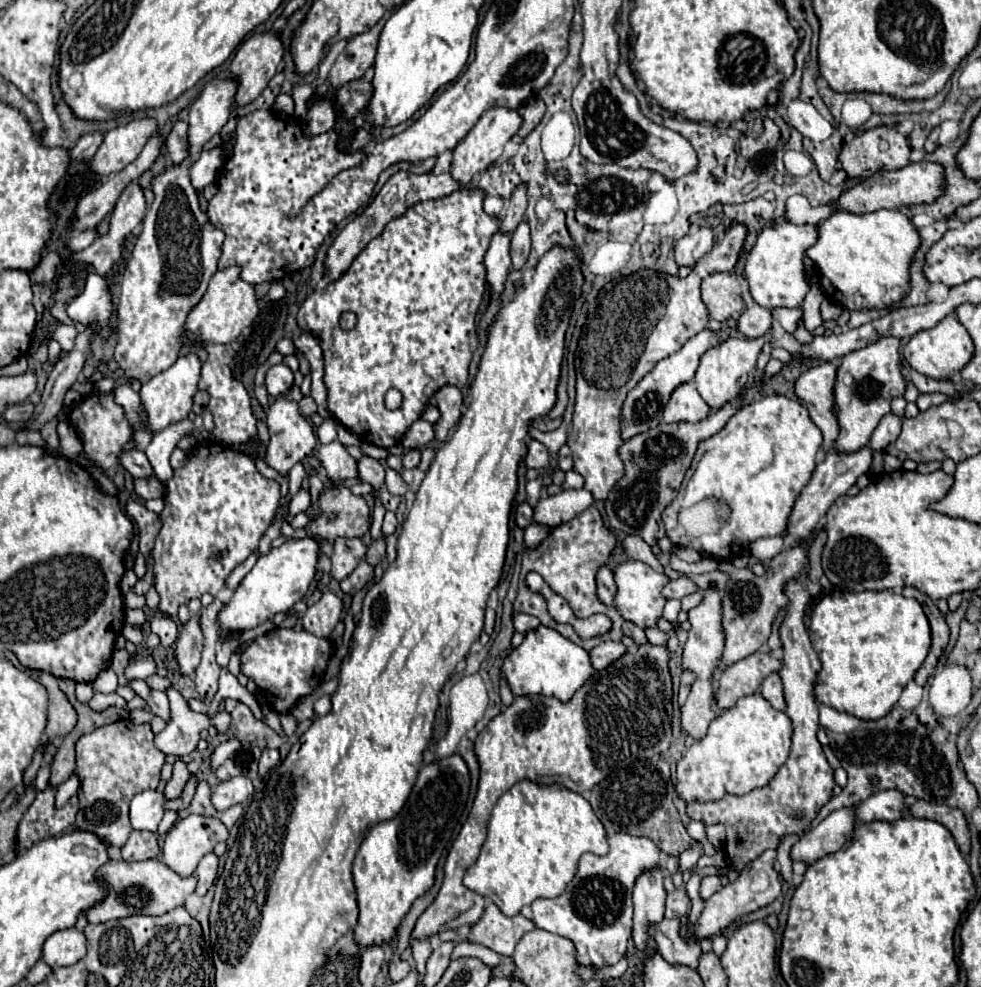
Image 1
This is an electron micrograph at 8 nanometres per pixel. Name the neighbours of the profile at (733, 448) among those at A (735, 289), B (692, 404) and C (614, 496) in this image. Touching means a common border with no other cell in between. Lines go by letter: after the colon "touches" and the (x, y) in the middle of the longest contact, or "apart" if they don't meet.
A: apart
B: apart
C: touches (710, 435)

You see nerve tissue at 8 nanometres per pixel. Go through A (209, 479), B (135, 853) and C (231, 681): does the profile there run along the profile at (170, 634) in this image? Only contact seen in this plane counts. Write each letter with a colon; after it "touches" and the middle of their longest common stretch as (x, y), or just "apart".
A: touches (164, 614)
B: apart
C: apart

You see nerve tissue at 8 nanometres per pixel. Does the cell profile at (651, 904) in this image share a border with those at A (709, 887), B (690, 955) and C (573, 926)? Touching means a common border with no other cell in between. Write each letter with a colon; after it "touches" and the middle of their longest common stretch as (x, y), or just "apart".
A: apart
B: touches (649, 926)
C: touches (631, 895)

